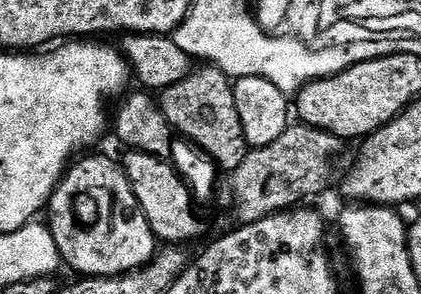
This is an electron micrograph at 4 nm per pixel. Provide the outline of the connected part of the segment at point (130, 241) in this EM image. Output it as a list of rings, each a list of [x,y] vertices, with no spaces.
[[[93,154],[79,157],[63,174],[62,181],[55,188],[48,203],[48,215],[50,214],[48,225],[56,240],[61,261],[65,265],[67,262],[72,269],[79,270],[79,275],[82,276],[117,278],[120,274],[127,274],[147,266],[155,256],[156,239],[132,192],[132,184],[126,171],[117,161],[113,162],[110,158],[101,158],[100,155]]]

